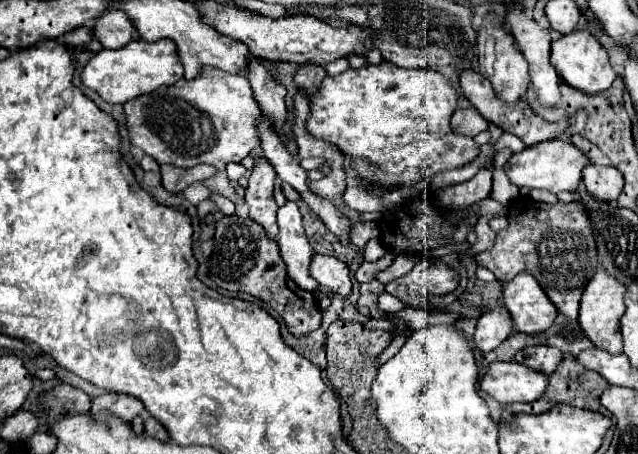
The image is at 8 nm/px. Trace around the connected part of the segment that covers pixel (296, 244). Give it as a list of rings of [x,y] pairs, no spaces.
[[[286,202],[278,208],[278,226],[280,226],[280,256],[286,262],[288,276],[308,292],[314,292],[318,284],[308,274],[312,248],[302,228],[302,218],[296,202]]]

